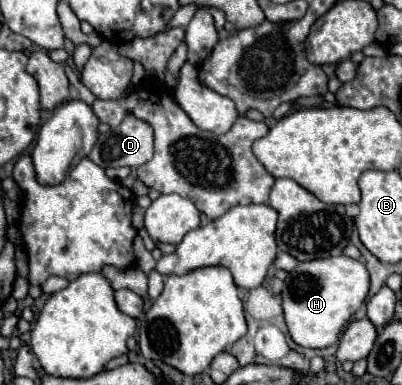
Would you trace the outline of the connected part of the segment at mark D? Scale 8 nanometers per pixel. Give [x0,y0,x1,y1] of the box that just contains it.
[90,118,154,168]

